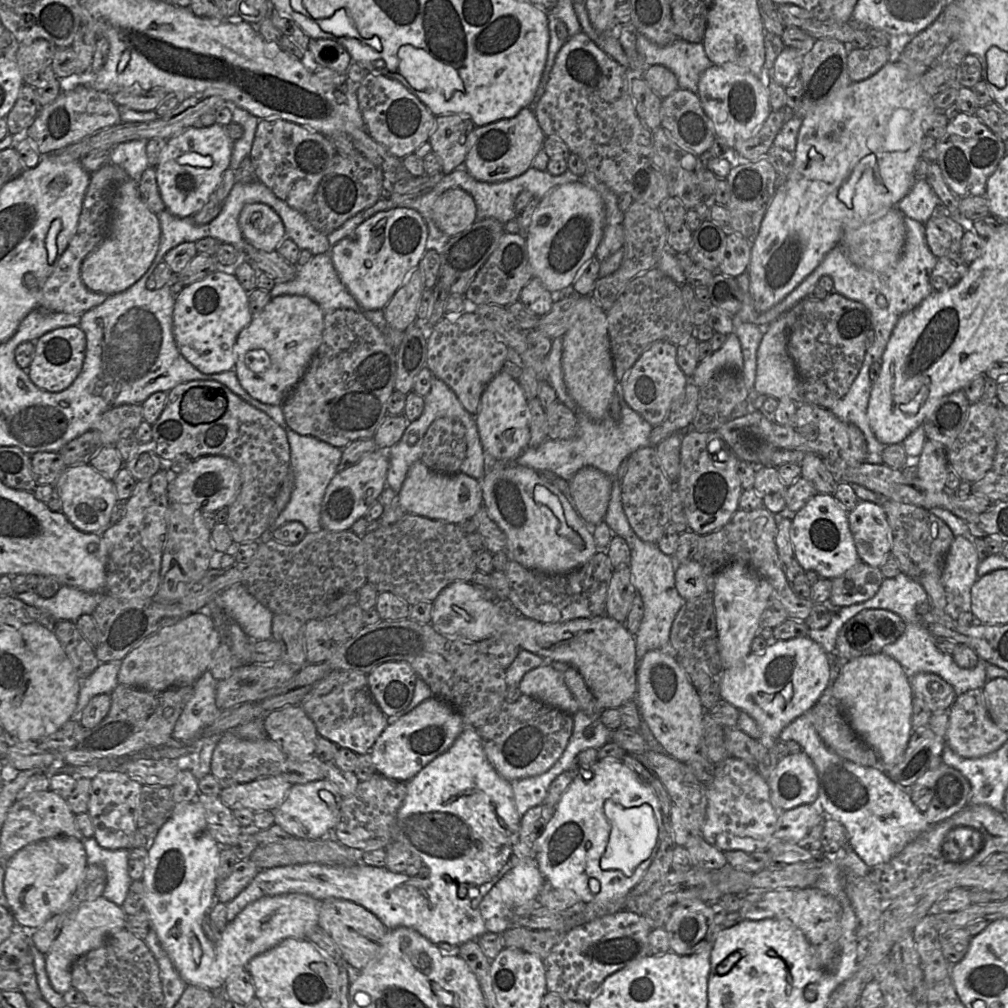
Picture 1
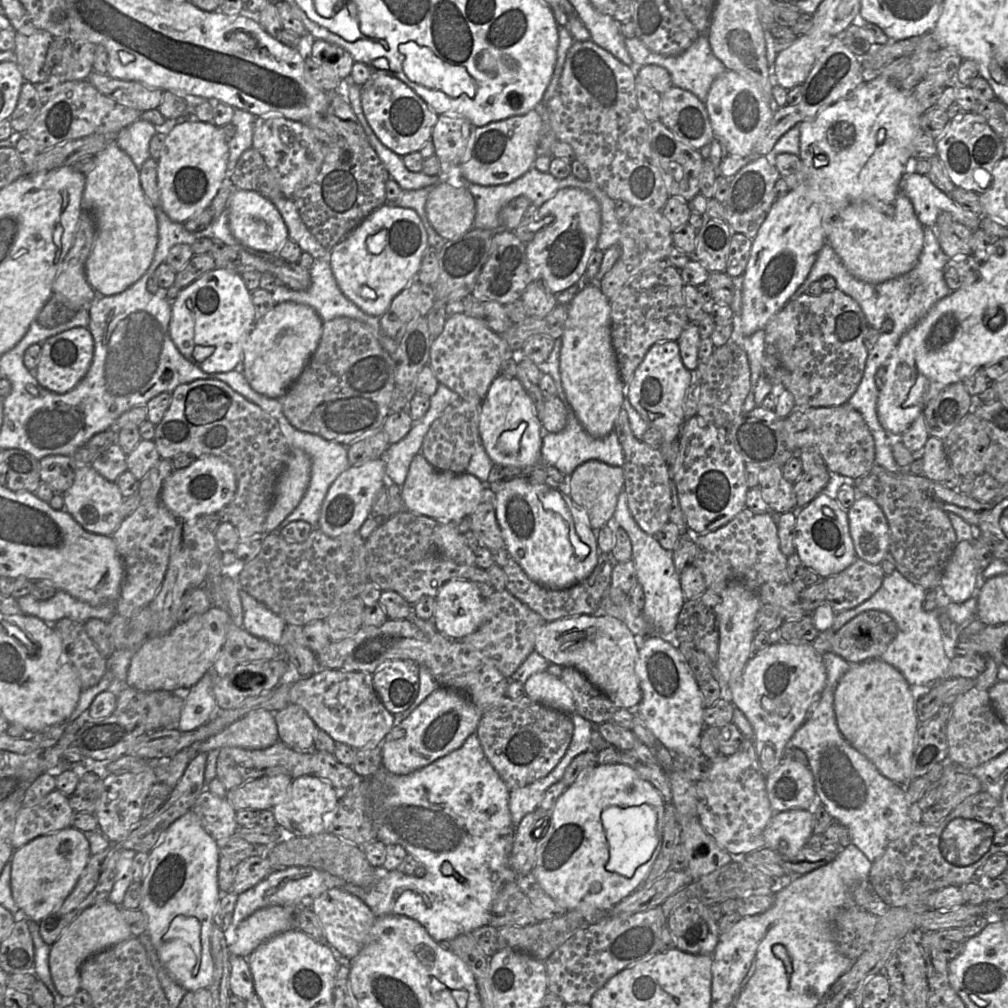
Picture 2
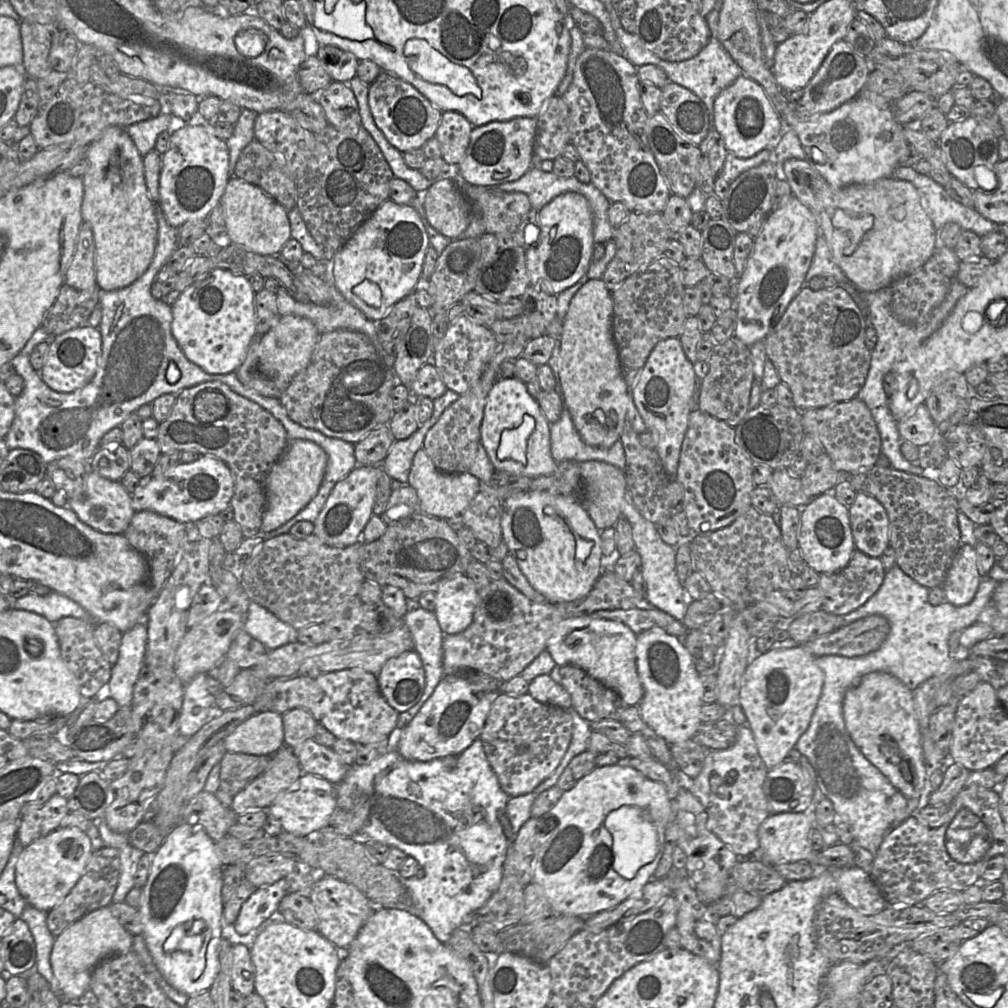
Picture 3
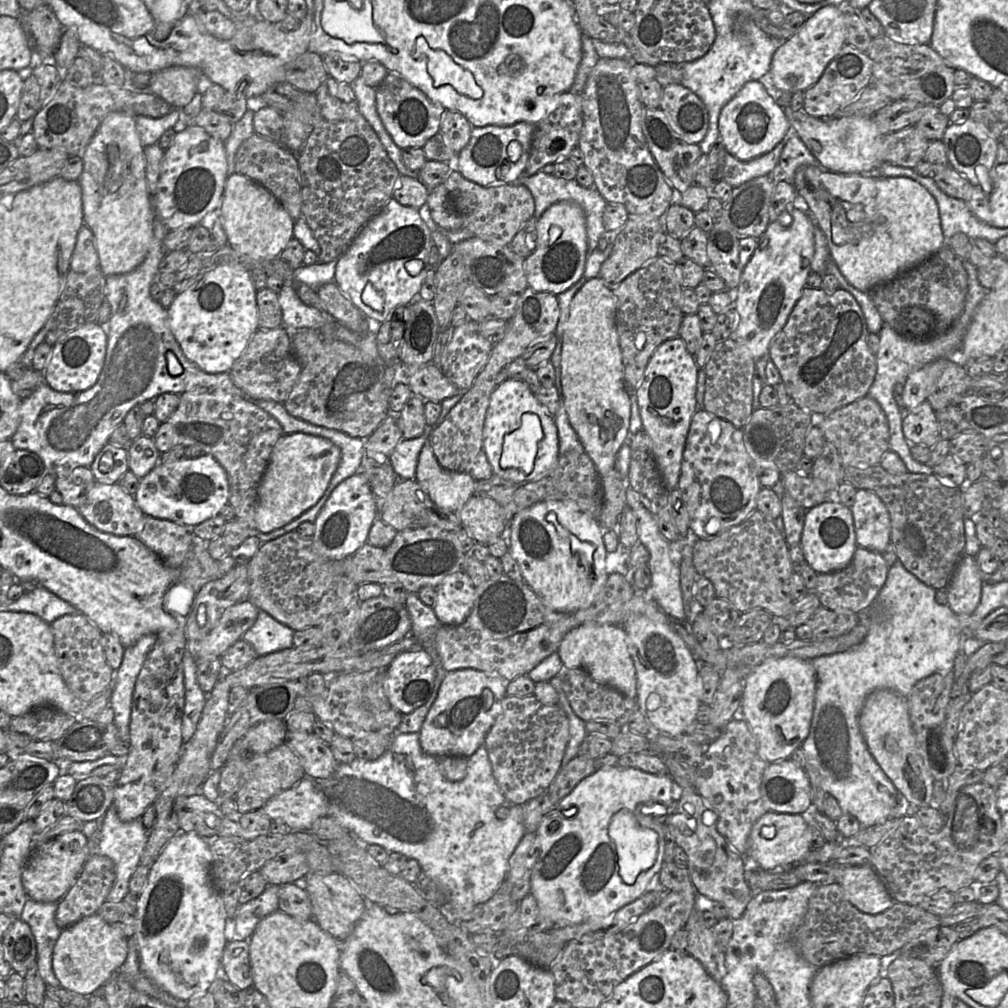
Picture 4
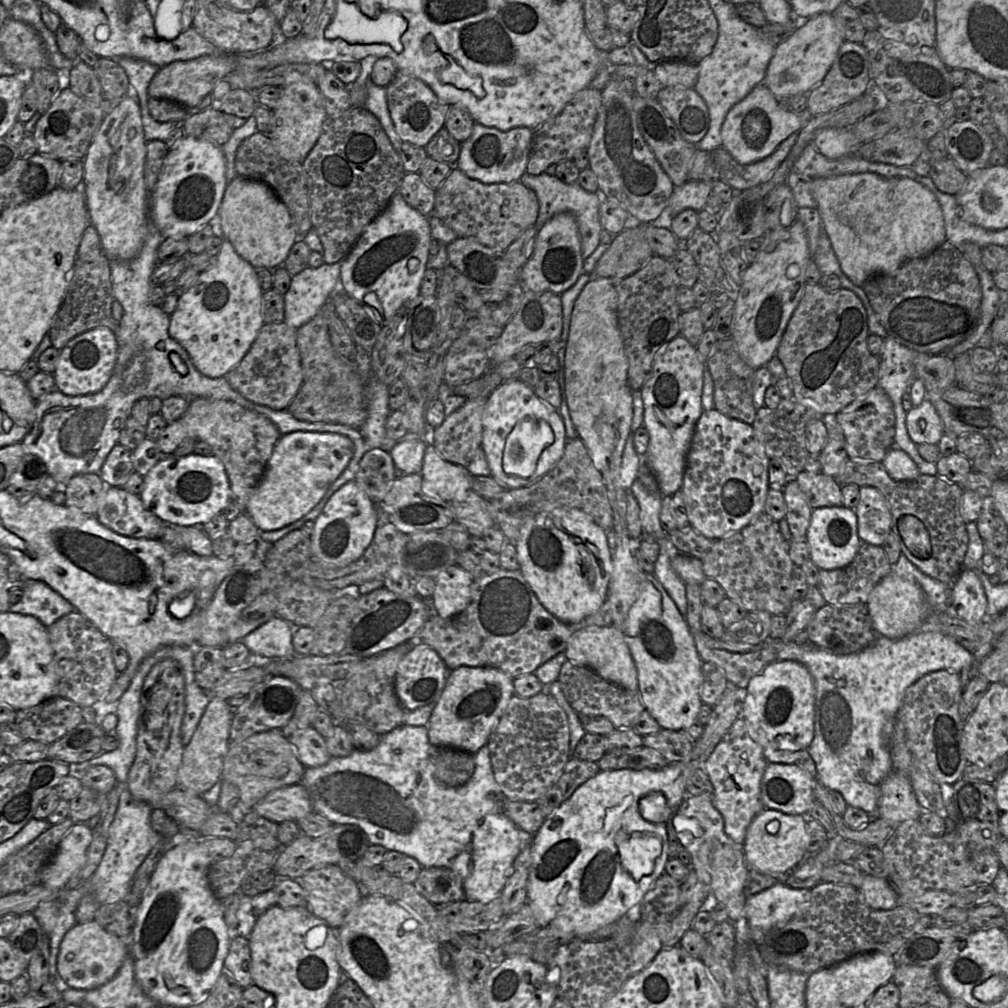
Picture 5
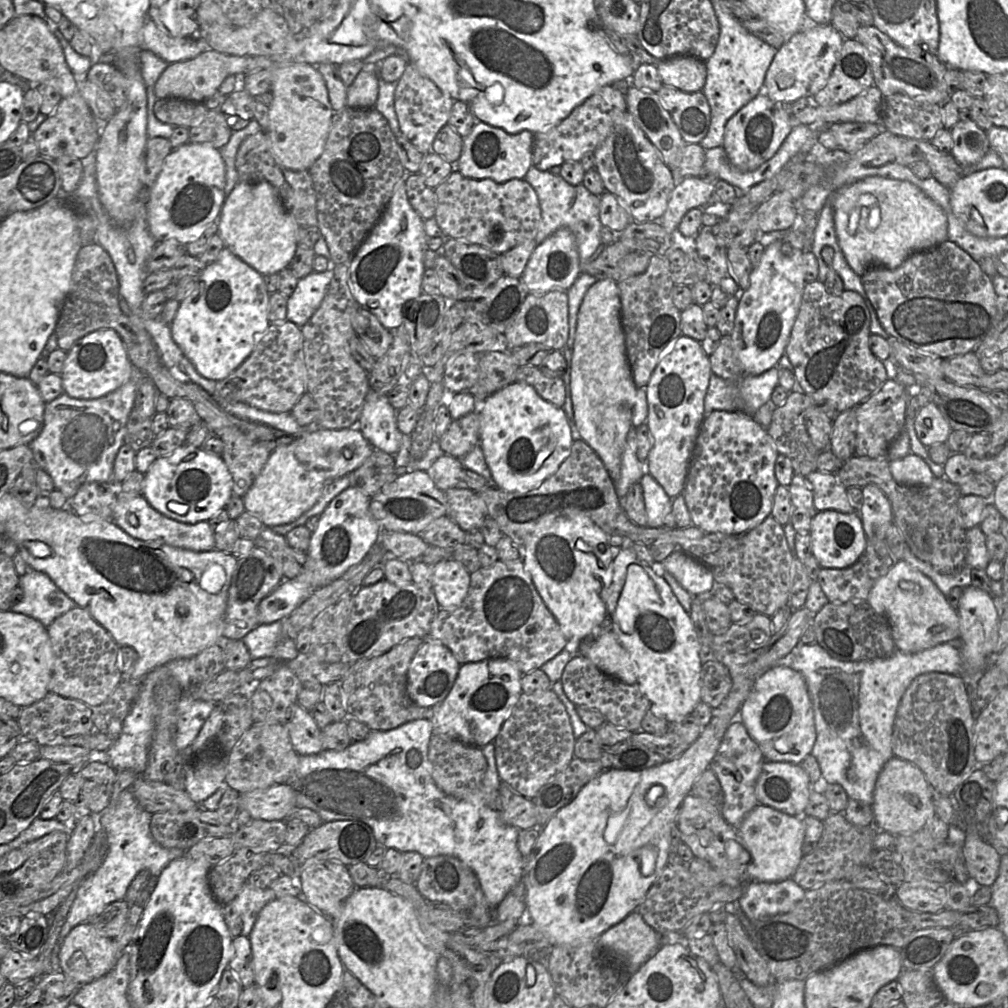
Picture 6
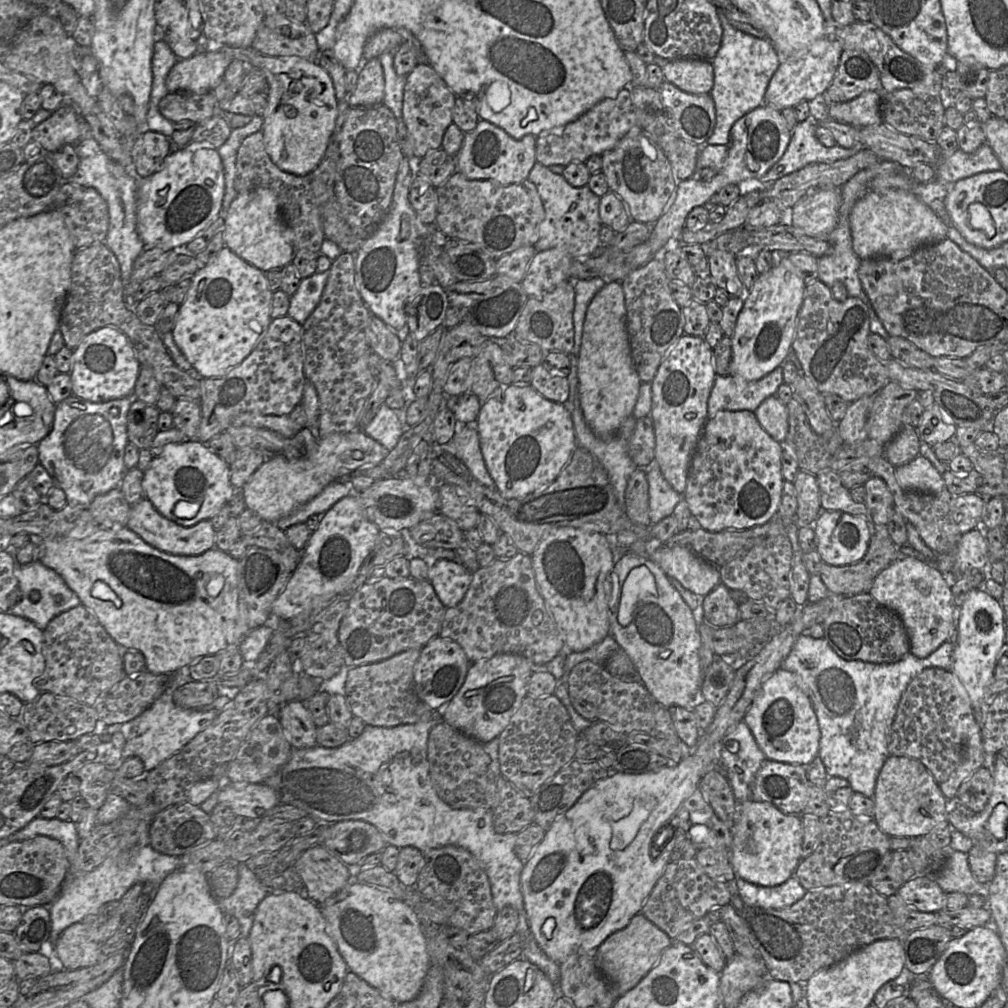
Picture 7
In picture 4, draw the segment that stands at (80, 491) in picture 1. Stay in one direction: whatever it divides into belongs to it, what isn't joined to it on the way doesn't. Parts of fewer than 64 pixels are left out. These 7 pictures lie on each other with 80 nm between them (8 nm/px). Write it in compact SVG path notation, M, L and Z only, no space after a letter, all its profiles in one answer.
M96 482L85 503L77 509L97 530L118 536L136 536L142 530L146 517L137 506L134 496L127 493L119 483L109 485Z

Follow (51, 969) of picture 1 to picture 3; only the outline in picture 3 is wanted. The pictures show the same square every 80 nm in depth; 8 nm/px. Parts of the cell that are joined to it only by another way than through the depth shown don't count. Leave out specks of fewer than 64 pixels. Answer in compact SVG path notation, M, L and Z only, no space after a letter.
M109 907L94 910L67 927L56 937L51 953L51 966L66 998L77 1001L89 990L91 971L103 959L124 955L132 950L133 936L112 915Z

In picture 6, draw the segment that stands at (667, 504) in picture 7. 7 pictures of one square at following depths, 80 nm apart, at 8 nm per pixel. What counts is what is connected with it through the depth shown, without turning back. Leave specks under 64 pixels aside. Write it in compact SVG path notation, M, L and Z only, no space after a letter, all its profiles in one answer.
M649 473L643 475L639 483L643 489L647 526L661 527L664 517L672 512L673 499Z

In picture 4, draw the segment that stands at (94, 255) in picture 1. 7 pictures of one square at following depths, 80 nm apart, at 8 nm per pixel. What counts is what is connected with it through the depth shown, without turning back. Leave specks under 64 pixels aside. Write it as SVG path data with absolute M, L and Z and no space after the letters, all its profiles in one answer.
M112 112L82 153L83 216L94 234L102 274L126 274L146 258L153 236L153 213L145 174L145 147L136 129L136 117L126 112Z

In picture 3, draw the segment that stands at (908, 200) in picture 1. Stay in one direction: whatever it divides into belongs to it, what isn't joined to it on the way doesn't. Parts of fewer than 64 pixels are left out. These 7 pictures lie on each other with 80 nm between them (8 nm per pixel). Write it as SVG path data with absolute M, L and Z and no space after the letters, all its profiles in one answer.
M899 165L892 173L892 177L908 181L916 187L921 205L938 232L948 222L957 223L963 230L972 231L980 237L998 232L998 224L987 220L974 208L953 200L929 175L919 174L913 167Z

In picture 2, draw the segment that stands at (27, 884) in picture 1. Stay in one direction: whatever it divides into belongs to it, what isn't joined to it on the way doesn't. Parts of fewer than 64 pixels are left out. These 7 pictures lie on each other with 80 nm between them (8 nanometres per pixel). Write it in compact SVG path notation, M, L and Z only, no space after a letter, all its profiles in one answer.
M74 827L39 836L14 850L11 857L11 891L24 917L39 923L59 908L76 886L90 856L85 833Z

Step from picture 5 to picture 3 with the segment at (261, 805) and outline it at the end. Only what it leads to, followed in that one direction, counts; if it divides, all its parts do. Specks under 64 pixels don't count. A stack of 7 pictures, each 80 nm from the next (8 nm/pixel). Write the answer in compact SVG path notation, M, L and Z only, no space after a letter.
M302 773L297 784L282 793L267 809L267 814L281 822L283 831L311 837L321 830L337 807L336 786L322 777Z

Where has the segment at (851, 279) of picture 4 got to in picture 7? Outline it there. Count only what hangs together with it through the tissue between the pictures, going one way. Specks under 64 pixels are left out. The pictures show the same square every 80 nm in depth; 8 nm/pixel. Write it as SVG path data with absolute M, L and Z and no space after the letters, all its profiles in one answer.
M903 189L868 191L852 208L849 223L853 250L860 260L884 257L900 261L922 246L947 238L941 219L917 196Z

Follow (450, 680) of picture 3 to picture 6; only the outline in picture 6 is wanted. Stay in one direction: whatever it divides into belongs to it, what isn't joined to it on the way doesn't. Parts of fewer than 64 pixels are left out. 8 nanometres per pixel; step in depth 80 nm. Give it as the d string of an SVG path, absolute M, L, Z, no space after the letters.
M502 658L460 665L453 687L432 716L433 733L457 738L479 748L493 742L522 694L521 677L516 665Z

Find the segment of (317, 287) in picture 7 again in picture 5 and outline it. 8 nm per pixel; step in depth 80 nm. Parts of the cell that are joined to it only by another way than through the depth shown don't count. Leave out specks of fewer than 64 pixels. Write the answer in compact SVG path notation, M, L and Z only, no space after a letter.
M342 262L323 264L318 268L307 267L292 276L284 298L284 322L299 329L312 320L340 288Z

